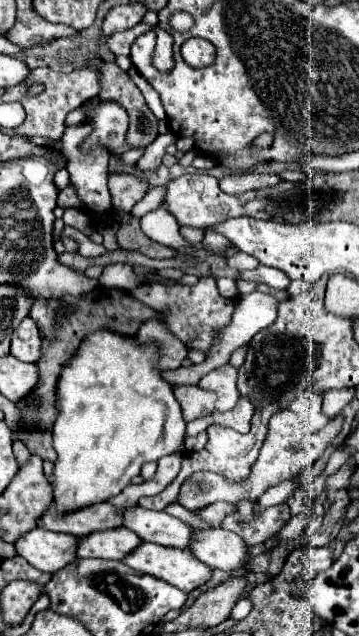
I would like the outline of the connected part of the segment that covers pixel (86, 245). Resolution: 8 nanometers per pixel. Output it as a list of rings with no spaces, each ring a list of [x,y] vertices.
[[[64,226],[62,236],[70,236],[70,238],[78,244],[78,250],[80,250],[82,256],[94,258],[94,256],[102,256],[102,254],[106,254],[106,248],[104,248],[104,246],[94,244],[86,234],[82,234],[80,230],[76,230],[76,228],[72,228],[72,226]]]

